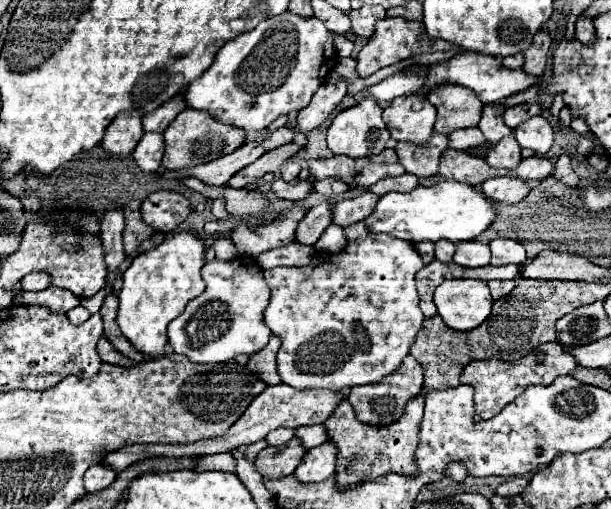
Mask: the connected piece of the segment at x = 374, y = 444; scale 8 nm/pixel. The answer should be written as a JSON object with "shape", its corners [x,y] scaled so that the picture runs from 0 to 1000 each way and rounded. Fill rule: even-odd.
{"shape":[[[684,774],[674,782],[664,802],[658,821],[651,821],[638,837],[606,837],[596,833],[583,821],[576,798],[570,786],[563,786],[547,813],[530,829],[540,864],[553,876],[553,908],[550,908],[550,939],[553,955],[573,955],[573,951],[589,951],[596,943],[622,939],[628,927],[651,927],[651,931],[681,931],[681,904],[678,904],[678,884],[687,853],[687,821],[694,806],[694,774]]]}

